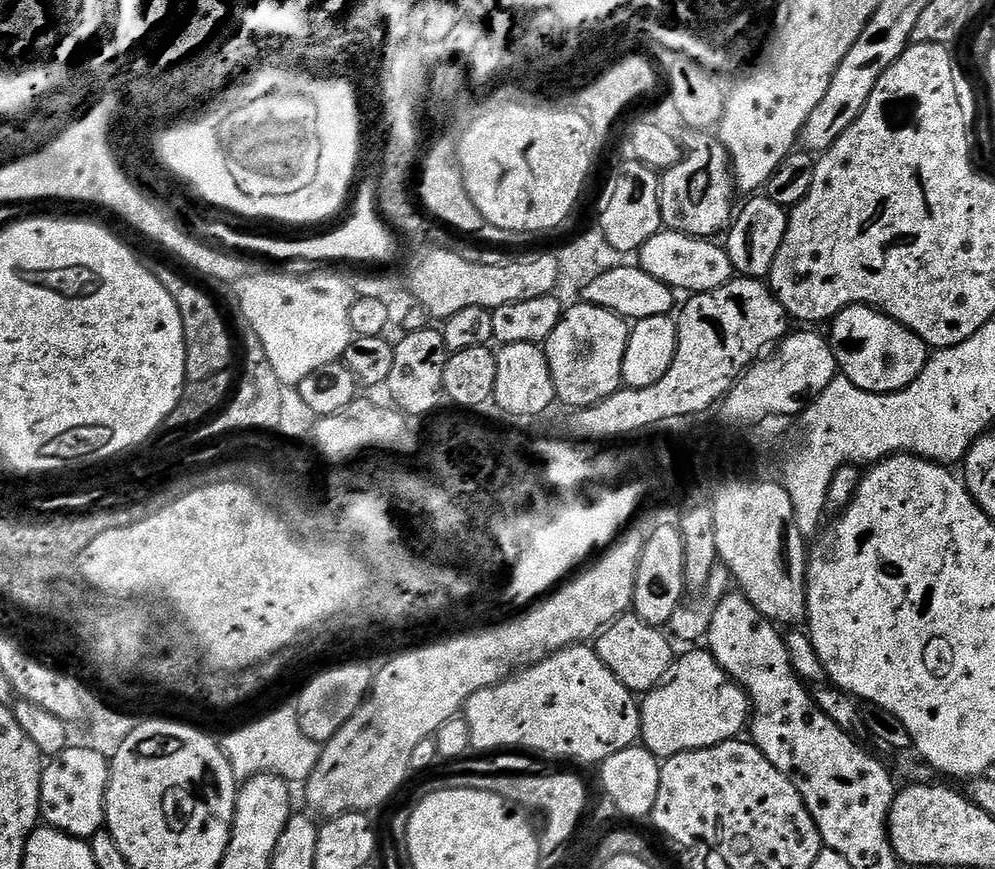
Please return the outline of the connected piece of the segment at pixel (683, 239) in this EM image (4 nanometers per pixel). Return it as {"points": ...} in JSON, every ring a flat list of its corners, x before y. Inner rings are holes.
{"points":[[661,230,640,247,638,266,646,270,646,274,654,274,658,282,666,282,673,290,684,291,684,294,718,290,718,286,726,286,726,282,734,279,734,269,727,247,720,245,719,248,716,243,712,238]]}

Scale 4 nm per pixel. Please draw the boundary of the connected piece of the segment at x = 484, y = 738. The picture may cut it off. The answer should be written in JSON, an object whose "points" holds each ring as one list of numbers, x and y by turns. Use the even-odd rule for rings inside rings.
{"points":[[573,644,571,648,559,648,552,655,547,656,545,660,539,660,536,664,529,664,507,676,505,680,500,680,492,684,489,688,483,688,475,692,464,704,462,715,470,728,470,742,475,751,492,752,495,748,533,748,536,752,541,752,544,756,565,756,572,760,577,756,584,764,599,765,606,758,618,754,618,750,626,750,633,747,640,740,640,706,637,697,598,658,595,647,585,646,584,644]]}

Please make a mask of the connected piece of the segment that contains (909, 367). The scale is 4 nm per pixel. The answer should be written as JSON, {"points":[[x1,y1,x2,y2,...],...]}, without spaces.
{"points":[[866,304,843,308,830,321,836,367,854,386,867,392,901,392,926,366,930,349,922,337,897,320]]}

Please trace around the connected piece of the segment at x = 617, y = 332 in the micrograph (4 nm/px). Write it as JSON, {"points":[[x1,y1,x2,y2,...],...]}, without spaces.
{"points":[[576,302,561,315,558,326,554,326,554,334,542,345,561,405,569,404,572,410,588,408,620,391,629,331,629,321,602,306]]}

